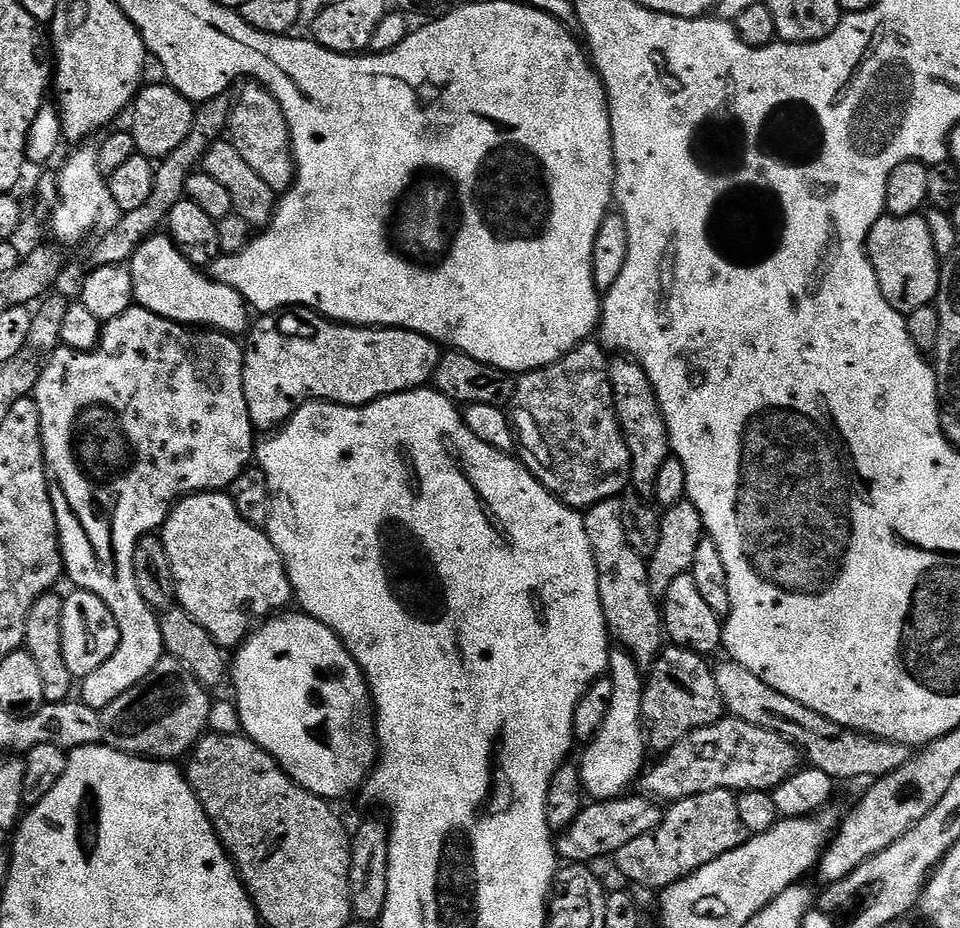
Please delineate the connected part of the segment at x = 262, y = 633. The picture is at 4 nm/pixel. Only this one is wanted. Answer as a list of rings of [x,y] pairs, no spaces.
[[[288,610],[283,614],[277,615],[275,618],[265,619],[249,635],[248,639],[239,648],[235,649],[234,659],[230,664],[231,684],[233,690],[236,691],[234,703],[240,715],[240,727],[243,735],[249,736],[255,744],[262,746],[262,750],[270,753],[284,773],[295,784],[302,785],[305,790],[312,792],[316,796],[321,796],[326,801],[337,802],[336,800],[342,799],[343,796],[350,795],[355,788],[357,791],[363,785],[364,781],[367,780],[369,772],[372,771],[378,759],[376,714],[372,702],[372,689],[368,687],[368,679],[364,676],[364,671],[358,666],[358,662],[348,653],[344,643],[325,624],[318,622],[313,616],[307,616],[305,612],[299,610]]]

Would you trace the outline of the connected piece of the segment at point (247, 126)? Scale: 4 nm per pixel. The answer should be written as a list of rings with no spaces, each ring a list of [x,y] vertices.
[[[255,82],[240,92],[240,97],[234,100],[228,114],[227,135],[230,143],[246,158],[246,163],[270,190],[283,194],[291,188],[296,180],[296,159],[292,156],[292,139],[286,118],[282,114],[282,106],[273,98],[271,91]]]

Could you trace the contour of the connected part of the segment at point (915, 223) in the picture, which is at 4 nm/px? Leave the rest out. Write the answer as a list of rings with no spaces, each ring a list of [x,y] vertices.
[[[923,215],[881,216],[870,230],[866,247],[874,274],[878,274],[878,286],[894,310],[907,314],[935,301],[942,257],[934,250],[934,238],[930,238],[930,226]]]

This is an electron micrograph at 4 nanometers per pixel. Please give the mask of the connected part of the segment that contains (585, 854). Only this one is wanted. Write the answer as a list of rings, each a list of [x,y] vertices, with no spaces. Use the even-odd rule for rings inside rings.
[[[625,794],[616,800],[597,800],[585,803],[583,810],[570,822],[570,826],[559,833],[555,841],[559,859],[573,864],[588,864],[592,860],[600,860],[603,856],[615,857],[626,842],[634,842],[634,838],[642,838],[642,834],[650,834],[662,822],[665,809],[652,797],[643,794]]]

